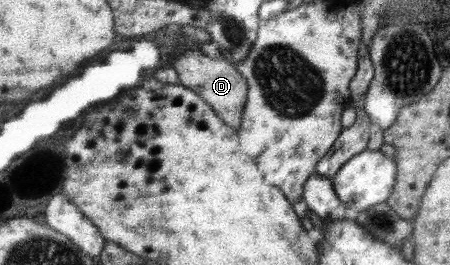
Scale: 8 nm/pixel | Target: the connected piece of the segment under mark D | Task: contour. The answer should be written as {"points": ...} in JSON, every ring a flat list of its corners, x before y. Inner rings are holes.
{"points":[[177,48,177,52,171,55,175,55,170,66,176,71,178,84,200,95,212,110,224,122,229,122,229,126,233,126,233,130,236,131,241,123,248,87,240,72,231,63,227,64,227,61,223,61,221,57,210,58,196,48]]}

